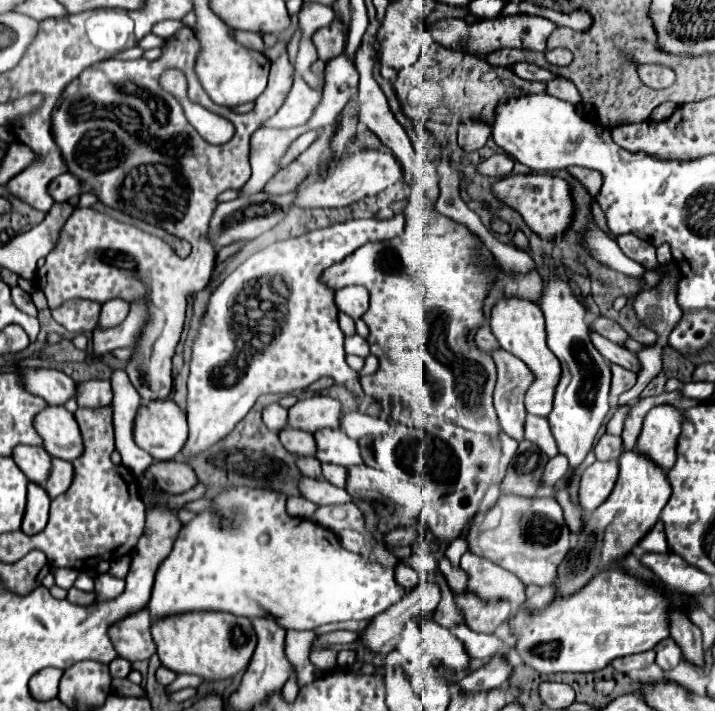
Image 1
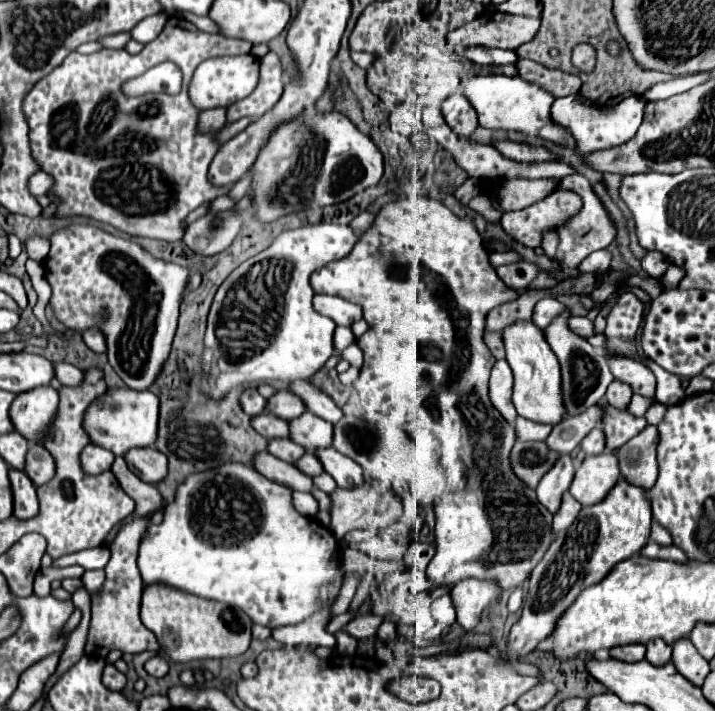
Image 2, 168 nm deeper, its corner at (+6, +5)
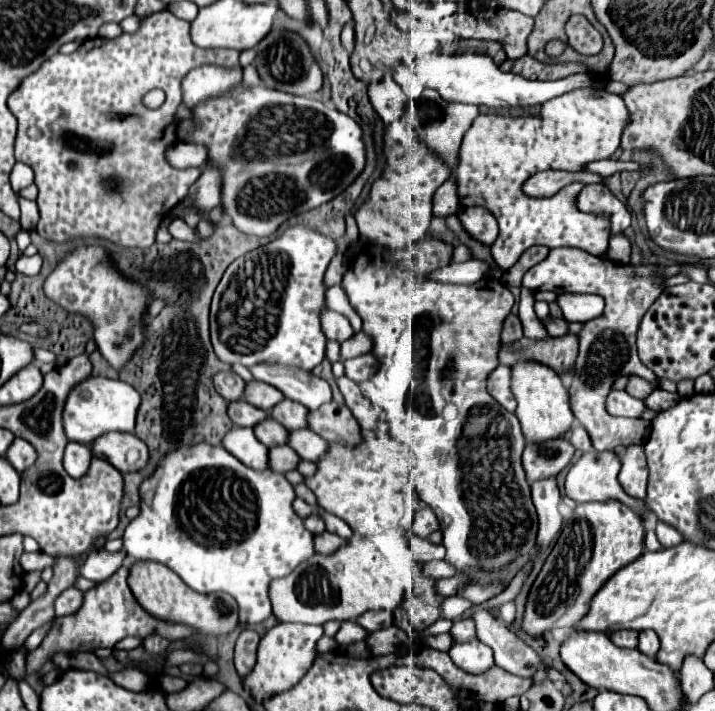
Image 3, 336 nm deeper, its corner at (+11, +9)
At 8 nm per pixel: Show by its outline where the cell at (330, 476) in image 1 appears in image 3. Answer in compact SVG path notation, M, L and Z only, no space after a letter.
M289 446L269 448L267 456L269 456L269 468L275 470L275 472L281 472L281 474L285 474L289 470L295 470L297 462L299 462L299 456Z

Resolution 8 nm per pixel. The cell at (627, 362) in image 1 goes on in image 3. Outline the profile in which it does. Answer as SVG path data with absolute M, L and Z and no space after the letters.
M631 376L631 378L629 378L627 392L629 392L631 396L635 396L635 398L639 398L639 400L645 400L653 390L655 390L655 388L653 388L653 384L649 384L647 380L637 378L637 376Z

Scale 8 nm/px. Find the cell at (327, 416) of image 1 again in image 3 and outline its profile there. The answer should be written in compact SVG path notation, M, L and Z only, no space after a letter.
M251 380L245 384L245 392L243 392L243 400L253 404L255 408L261 408L265 412L269 412L277 402L281 402L285 396L273 388L271 384L259 382L259 380Z

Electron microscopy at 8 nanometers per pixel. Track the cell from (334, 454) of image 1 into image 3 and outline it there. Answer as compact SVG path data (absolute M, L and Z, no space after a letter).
M289 398L281 400L273 410L271 416L283 424L287 430L297 430L297 428L307 428L307 414L309 410L301 406L299 402L293 402Z

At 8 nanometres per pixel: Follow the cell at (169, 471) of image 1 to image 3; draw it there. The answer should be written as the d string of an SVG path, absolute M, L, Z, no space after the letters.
M127 432L101 434L93 440L91 452L93 456L113 464L121 474L141 470L149 460L147 446L135 434Z

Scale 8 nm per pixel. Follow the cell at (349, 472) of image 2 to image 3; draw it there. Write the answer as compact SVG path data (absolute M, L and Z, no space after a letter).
M309 428L289 432L287 444L289 444L303 460L311 460L311 462L317 462L317 458L327 450L327 442L325 442L321 436L313 434Z

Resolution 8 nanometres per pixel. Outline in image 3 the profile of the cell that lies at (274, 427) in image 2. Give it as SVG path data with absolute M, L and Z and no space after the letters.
M245 400L229 402L227 414L235 426L249 426L253 428L257 422L261 422L267 414L263 410L257 410L255 406L249 406Z

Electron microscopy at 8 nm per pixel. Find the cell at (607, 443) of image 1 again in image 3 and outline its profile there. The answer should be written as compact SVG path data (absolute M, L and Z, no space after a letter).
M575 424L575 428L571 430L569 442L571 442L577 450L583 450L583 452L591 450L591 440L589 440L589 434L587 434L587 430L585 430L583 426L579 426L579 424Z

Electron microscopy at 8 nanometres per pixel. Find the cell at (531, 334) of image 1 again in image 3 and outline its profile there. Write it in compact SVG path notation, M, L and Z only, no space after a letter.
M519 362L513 368L513 394L517 398L517 418L521 432L529 444L543 444L547 440L563 438L575 424L575 416L569 406L569 394L559 374L537 362Z

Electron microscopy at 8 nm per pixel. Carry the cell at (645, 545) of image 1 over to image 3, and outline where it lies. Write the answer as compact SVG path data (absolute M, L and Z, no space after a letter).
M657 522L655 532L657 532L657 538L659 538L659 542L661 542L663 548L671 548L671 546L677 546L677 544L683 542L681 532L677 532L673 526L669 526L665 522Z

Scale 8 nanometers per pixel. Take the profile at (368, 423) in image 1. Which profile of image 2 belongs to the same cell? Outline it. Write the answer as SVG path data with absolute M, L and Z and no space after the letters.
M302 380L302 382L292 382L290 384L290 390L294 394L298 394L304 402L306 402L306 408L308 412L336 424L344 418L344 412L332 402L332 398L328 398L324 392L320 392L318 388L314 388L308 380Z

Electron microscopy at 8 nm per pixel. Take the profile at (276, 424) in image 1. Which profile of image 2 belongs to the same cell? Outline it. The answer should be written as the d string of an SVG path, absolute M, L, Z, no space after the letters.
M248 388L242 394L240 404L242 404L242 410L246 414L250 414L250 416L258 416L258 414L262 414L266 410L266 398L262 398L256 388Z

